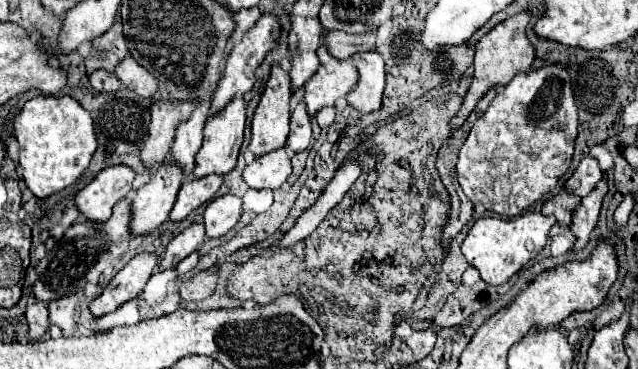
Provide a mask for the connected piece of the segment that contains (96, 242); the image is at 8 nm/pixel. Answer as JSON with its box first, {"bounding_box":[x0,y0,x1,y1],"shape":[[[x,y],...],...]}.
{"bounding_box":[33,199,131,303],"shape":[[[121,199],[113,207],[113,215],[105,223],[99,225],[87,219],[77,221],[71,227],[71,231],[67,231],[63,239],[51,251],[47,251],[47,255],[39,261],[35,269],[37,279],[33,285],[35,299],[49,303],[49,301],[77,293],[85,283],[97,283],[105,267],[109,267],[129,245],[129,231],[127,231],[127,219],[131,219],[129,215],[131,215],[129,203]]]}

